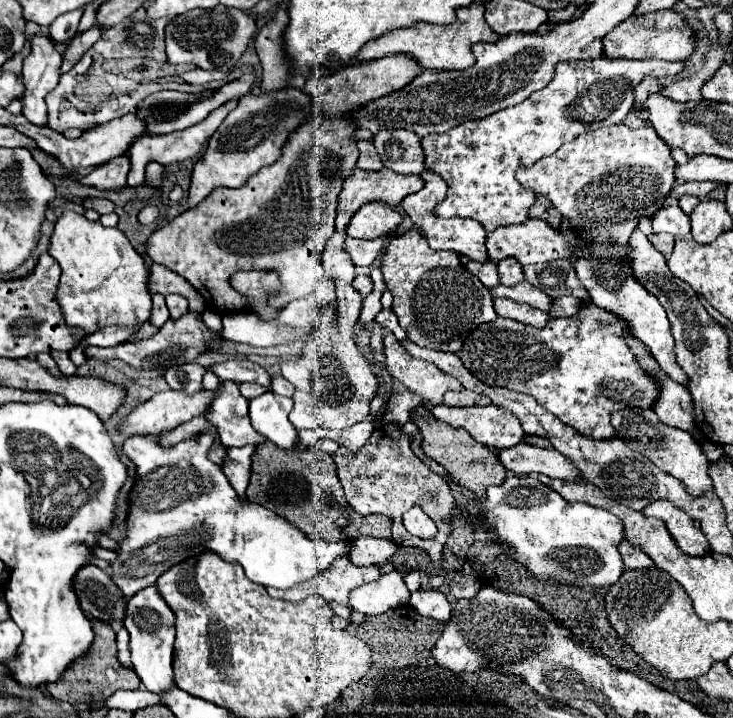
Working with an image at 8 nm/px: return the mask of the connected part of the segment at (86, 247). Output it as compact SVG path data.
M64 211L54 223L48 253L62 267L58 301L64 311L66 323L70 327L82 327L88 333L94 333L108 325L130 327L130 325L142 325L148 321L150 305L152 305L152 297L146 289L148 269L144 267L144 259L134 251L134 247L130 245L130 241L118 227L104 227L100 225L100 221L88 221L84 215L76 211Z

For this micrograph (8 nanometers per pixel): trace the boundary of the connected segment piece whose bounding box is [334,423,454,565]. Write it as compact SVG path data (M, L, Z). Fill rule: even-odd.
M376 423L374 429L376 429L376 431L370 435L368 443L366 443L360 451L352 453L352 451L348 451L346 447L340 447L338 453L334 455L338 479L340 479L340 483L342 483L342 487L344 487L344 495L346 495L348 507L350 507L350 511L360 513L360 515L380 513L380 515L388 517L388 519L392 521L392 541L394 541L394 545L400 545L400 547L420 547L420 549L424 549L424 551L430 555L432 563L440 565L440 563L442 563L442 547L444 547L444 543L446 543L446 537L448 537L450 531L452 531L454 497L452 497L452 493L450 493L450 487L448 487L448 483L446 483L440 475L436 475L434 471L430 471L430 469L412 453L412 449L410 449L412 437L406 435L400 425L394 425L394 423ZM424 493L432 493L434 497L432 497L432 499L426 499L426 501L422 503L420 497L422 497ZM417 503L422 503L422 509L424 509L425 513L428 513L430 519L434 519L434 523L436 523L436 527L438 527L438 533L436 533L434 537L430 537L430 539L414 537L414 535L410 535L410 533L404 529L404 525L402 525L402 515L404 515L404 511L408 511L410 507L414 507Z

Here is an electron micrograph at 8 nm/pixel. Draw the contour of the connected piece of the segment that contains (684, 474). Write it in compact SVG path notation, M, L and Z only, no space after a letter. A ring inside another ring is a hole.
M652 409L618 411L612 415L612 427L616 429L616 437L630 445L630 449L648 457L658 469L666 471L668 475L680 479L692 497L702 497L704 493L714 489L712 479L708 475L710 461L706 459L702 447L692 439L690 433L662 425L662 421L658 421L658 415Z

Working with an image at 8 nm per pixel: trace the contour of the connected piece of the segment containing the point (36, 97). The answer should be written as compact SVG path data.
M36 35L30 39L32 51L24 59L22 79L26 81L24 117L38 127L46 127L46 103L44 97L58 85L62 55L56 51L54 43L46 35Z

